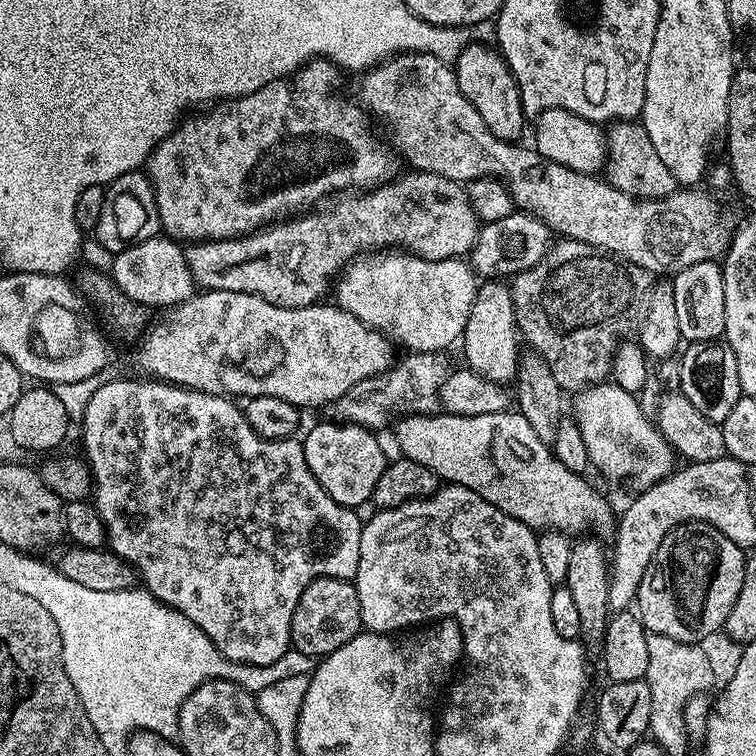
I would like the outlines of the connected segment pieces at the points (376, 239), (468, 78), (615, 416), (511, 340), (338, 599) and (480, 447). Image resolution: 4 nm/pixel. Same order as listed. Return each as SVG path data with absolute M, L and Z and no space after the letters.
M408 170L405 176L399 176L400 175L397 175L395 178L389 180L387 184L378 184L375 188L356 190L351 194L341 195L339 198L331 201L333 204L330 205L329 208L321 207L319 210L305 211L303 214L297 214L289 219L269 224L254 232L249 232L247 236L236 236L233 240L202 240L193 243L186 252L192 278L195 283L204 290L230 290L231 292L241 292L242 294L254 294L258 298L262 298L266 302L270 302L279 308L305 308L311 304L321 303L321 301L327 297L324 296L327 292L329 295L330 289L333 287L334 281L339 277L340 273L361 254L376 254L381 250L403 250L405 252L411 252L414 256L426 258L427 260L454 260L467 257L469 253L471 253L474 242L478 238L482 221L476 217L476 211L470 206L465 185L461 183L461 181L442 178L433 172Z
M469 42L460 52L460 57L454 62L454 71L458 78L458 86L462 94L478 110L482 122L490 129L494 138L502 138L509 142L519 141L524 132L524 120L526 113L522 106L520 87L510 70L510 66L504 61L504 55L488 42Z
M615 382L592 384L588 388L581 388L575 393L576 413L574 419L578 430L582 430L582 439L586 441L588 458L593 469L597 468L608 480L629 480L636 490L643 490L666 479L677 467L678 457L673 452L666 438L658 431L657 425L648 420L642 404L637 397L627 392Z
M488 278L477 287L474 306L470 306L470 318L466 318L462 345L463 363L482 378L495 384L511 385L520 365L522 337L516 326L516 311L511 287L496 278Z
M323 576L302 590L302 598L298 598L298 606L294 606L292 619L291 647L295 651L313 658L323 658L338 650L338 646L350 642L350 638L360 631L360 607L353 581Z
M509 410L498 414L474 414L473 416L454 416L451 414L408 414L395 421L396 444L400 447L399 455L405 460L413 460L434 470L441 481L474 490L486 502L498 506L510 518L518 518L533 530L551 530L573 534L611 533L614 528L614 512L608 500L596 488L591 488L584 481L585 477L574 470L566 470L558 462L549 445L534 434L534 426L526 422L519 410Z

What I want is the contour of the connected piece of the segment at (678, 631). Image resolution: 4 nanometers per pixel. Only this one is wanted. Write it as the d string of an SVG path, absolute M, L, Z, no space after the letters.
M700 520L678 525L666 534L666 538L662 538L658 550L654 550L650 558L650 566L646 566L646 574L642 574L642 582L638 586L634 601L640 621L653 636L674 638L674 642L687 644L704 642L707 636L723 629L734 602L738 602L738 594L744 581L745 559L745 549L726 538L726 534L722 534L714 526Z

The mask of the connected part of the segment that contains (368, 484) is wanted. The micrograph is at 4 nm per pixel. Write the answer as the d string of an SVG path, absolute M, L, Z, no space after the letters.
M349 422L340 424L316 424L302 436L306 466L310 466L310 474L318 478L322 490L334 498L342 506L353 510L371 501L374 486L378 486L378 478L382 478L388 467L389 457L384 457L384 448L375 431Z

